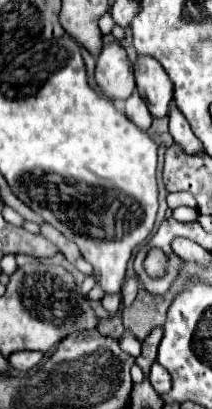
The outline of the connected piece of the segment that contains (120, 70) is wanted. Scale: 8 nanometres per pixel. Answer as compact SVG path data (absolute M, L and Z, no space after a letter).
M117 41L107 43L97 57L95 81L109 99L127 99L135 91L131 61Z

